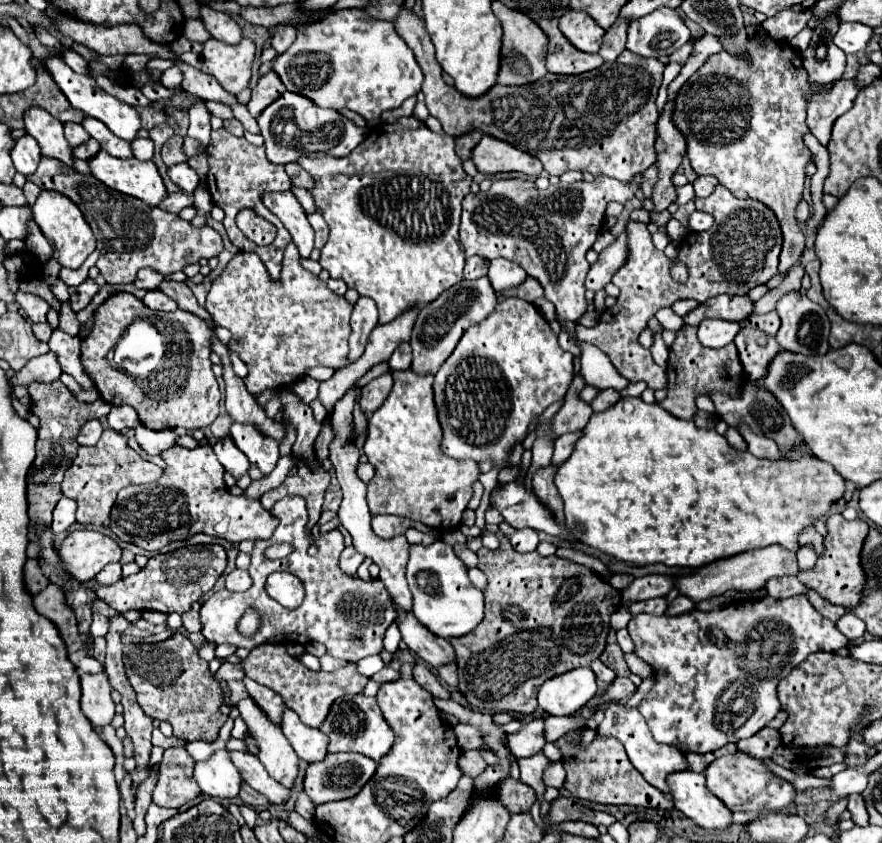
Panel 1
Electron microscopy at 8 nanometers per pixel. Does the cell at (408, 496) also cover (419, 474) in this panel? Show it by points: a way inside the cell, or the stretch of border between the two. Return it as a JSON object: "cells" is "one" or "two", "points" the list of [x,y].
{"cells":"one","points":[[415,485]]}

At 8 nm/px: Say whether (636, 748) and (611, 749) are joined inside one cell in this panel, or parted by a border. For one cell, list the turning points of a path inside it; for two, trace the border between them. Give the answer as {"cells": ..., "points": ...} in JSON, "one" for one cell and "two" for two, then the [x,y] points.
{"cells":"two","points":[[597,736],[618,739],[622,746],[625,747],[633,767],[641,773],[642,778],[645,778],[646,782],[649,782],[653,787],[668,794]]}

